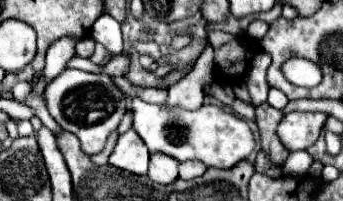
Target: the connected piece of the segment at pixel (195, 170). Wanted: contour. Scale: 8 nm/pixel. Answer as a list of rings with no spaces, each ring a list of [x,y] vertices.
[[[182,162],[180,164],[180,178],[182,180],[192,180],[198,178],[206,172],[206,166],[202,162]]]

